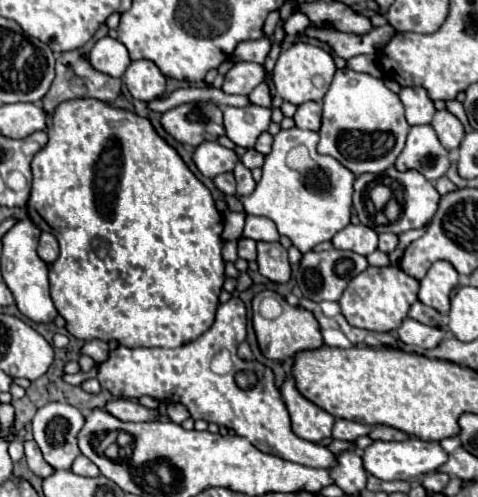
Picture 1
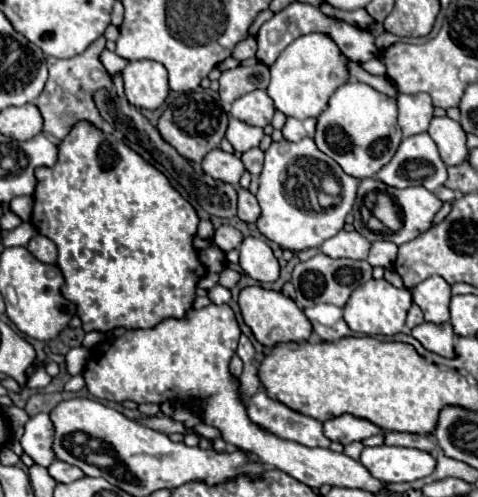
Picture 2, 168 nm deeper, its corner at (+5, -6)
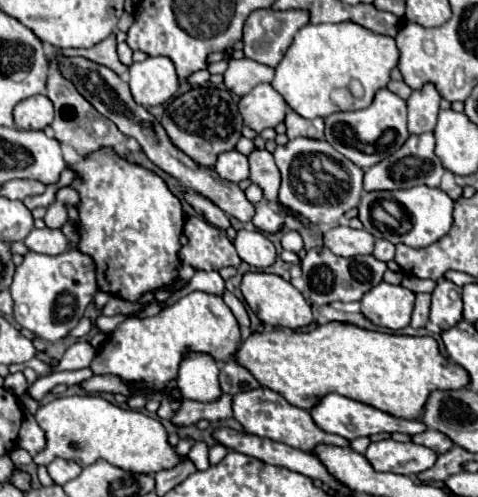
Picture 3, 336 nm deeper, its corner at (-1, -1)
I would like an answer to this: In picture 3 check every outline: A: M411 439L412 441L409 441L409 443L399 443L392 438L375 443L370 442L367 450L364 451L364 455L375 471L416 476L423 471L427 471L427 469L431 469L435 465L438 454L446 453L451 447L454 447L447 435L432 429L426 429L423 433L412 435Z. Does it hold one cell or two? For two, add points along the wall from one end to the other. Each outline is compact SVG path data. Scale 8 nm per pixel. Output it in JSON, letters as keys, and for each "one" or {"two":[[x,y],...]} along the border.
{"A":{"two":[[411,441],[422,444],[438,453]]}}

